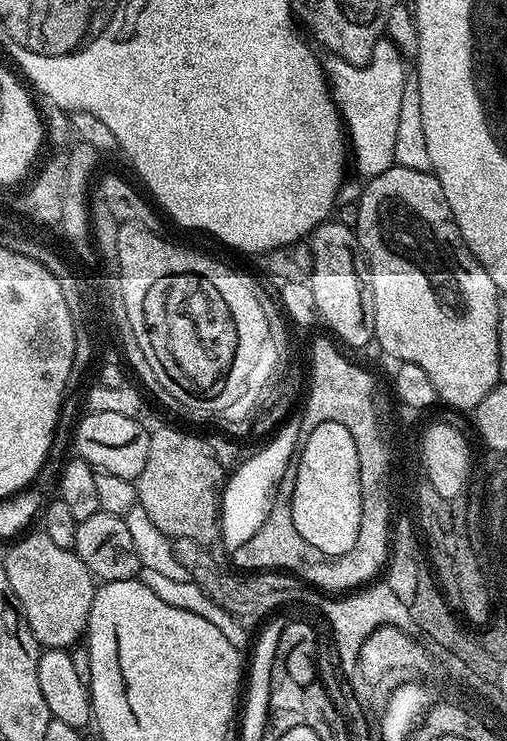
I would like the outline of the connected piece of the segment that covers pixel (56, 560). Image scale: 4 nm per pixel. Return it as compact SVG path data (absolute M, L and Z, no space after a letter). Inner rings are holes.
M42 530L31 532L21 535L12 545L17 544L2 556L6 578L10 578L16 604L41 649L68 650L79 645L87 633L90 606L98 584L73 549L57 546Z

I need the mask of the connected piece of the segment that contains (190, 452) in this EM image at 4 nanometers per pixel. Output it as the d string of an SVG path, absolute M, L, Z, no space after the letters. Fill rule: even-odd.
M153 427L148 437L146 466L142 466L142 474L134 483L139 507L146 510L150 522L154 522L162 534L172 539L192 538L201 546L209 546L221 539L221 493L226 478L197 444L199 438L180 428Z

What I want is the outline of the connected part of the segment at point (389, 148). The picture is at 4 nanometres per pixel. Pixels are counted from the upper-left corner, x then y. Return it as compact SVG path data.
M381 38L366 64L351 64L340 56L329 55L323 61L332 101L344 125L350 160L356 163L364 178L382 174L393 167L394 140L398 131L398 112L401 109L403 84L406 77L405 57L400 47L387 38Z

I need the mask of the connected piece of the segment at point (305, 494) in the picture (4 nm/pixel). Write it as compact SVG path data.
M322 422L307 429L294 464L292 517L298 534L317 548L321 557L341 556L354 546L362 522L358 446L342 422Z

